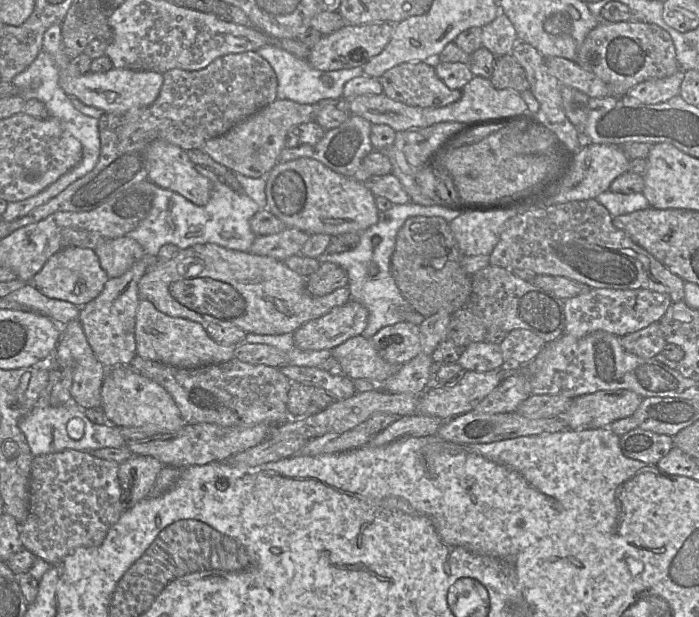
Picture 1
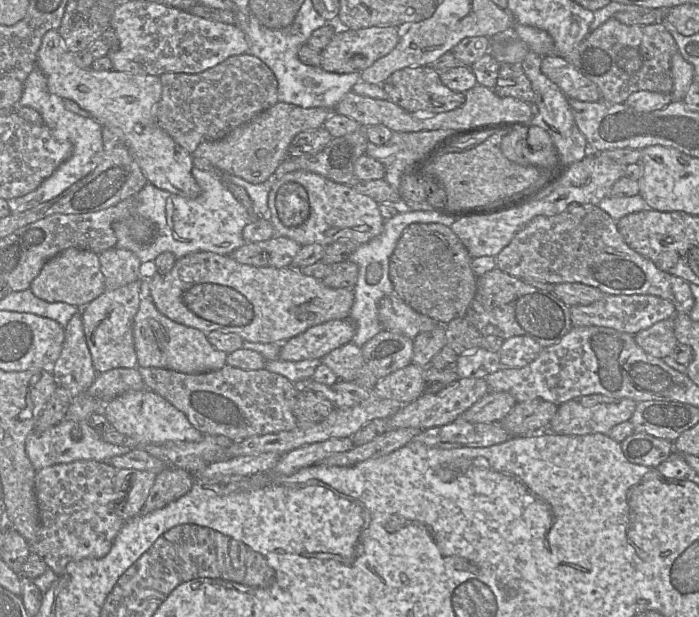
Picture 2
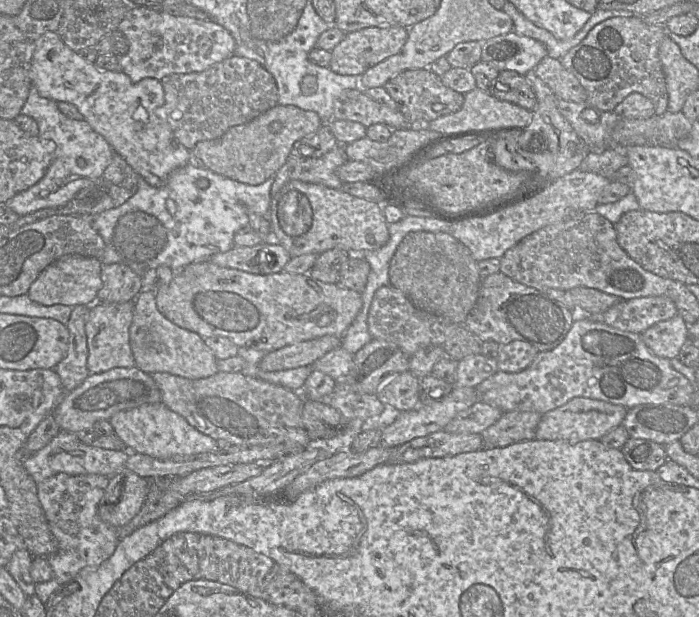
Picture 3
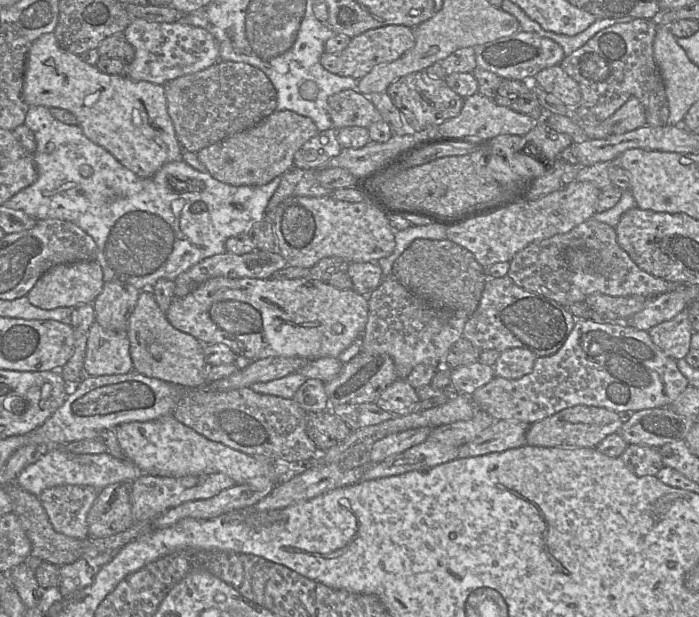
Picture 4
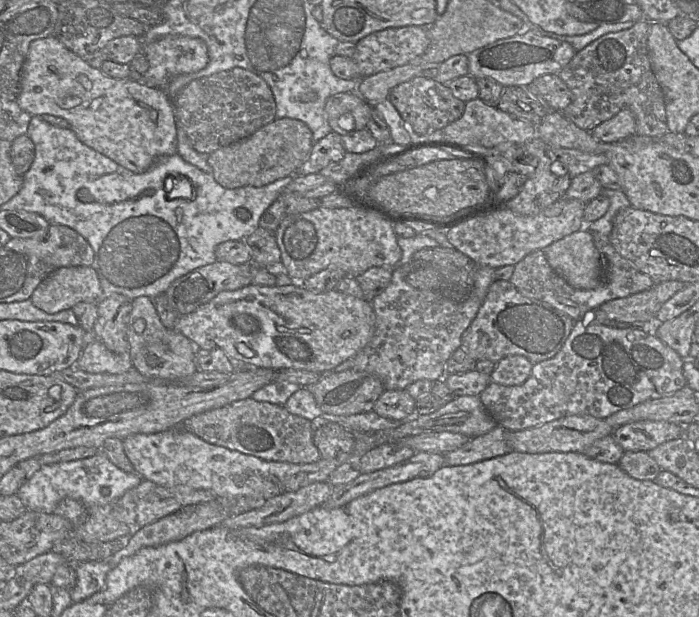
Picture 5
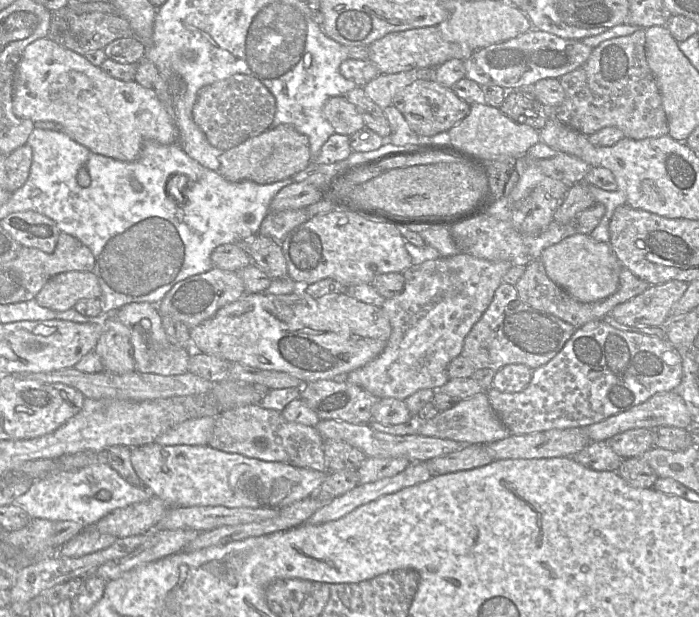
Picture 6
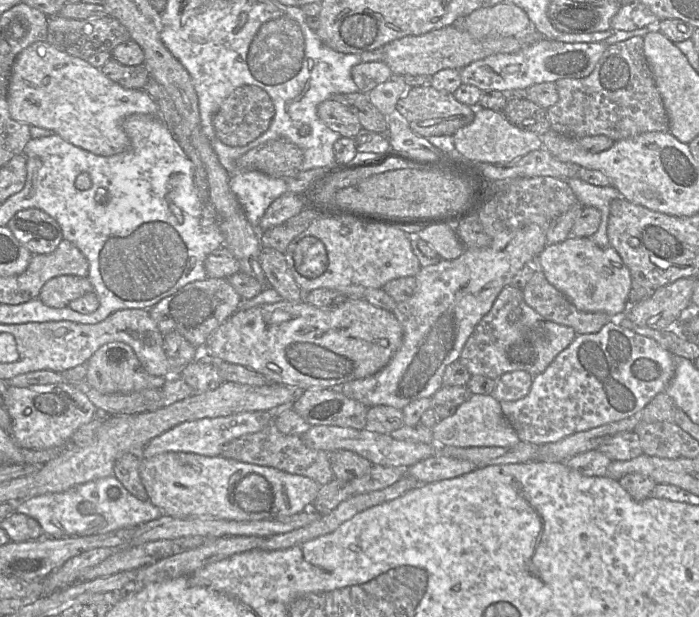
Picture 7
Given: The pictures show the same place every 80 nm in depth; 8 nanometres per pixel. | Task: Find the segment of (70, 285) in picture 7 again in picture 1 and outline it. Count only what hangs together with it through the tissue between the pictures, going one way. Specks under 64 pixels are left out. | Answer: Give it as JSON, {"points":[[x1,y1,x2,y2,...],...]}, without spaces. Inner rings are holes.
{"points":[[71,246,54,253,29,283,49,298,83,307,102,292,108,279,93,249]]}

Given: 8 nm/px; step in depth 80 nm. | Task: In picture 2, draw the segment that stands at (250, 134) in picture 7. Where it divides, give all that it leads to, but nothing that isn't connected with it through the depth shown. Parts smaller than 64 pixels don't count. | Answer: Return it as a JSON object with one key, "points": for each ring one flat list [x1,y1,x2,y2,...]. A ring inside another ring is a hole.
{"points":[[240,54,240,55,230,56,229,58,217,64,216,66,209,68,203,72,197,73,197,74,167,72,167,73,160,75,159,77,160,77,160,81,162,85,162,93,161,93,160,101,158,103,155,103,152,106,153,116,156,117,156,120,159,126,164,131,166,131,177,144,179,144,183,149,185,149,189,153,192,153,201,142,216,141,225,137,234,128,244,123,247,123,248,121,253,119,255,116,267,110,268,108,272,107,278,102,278,96,277,96,278,83,277,83,277,79,274,73,258,57,250,55,250,54]]}

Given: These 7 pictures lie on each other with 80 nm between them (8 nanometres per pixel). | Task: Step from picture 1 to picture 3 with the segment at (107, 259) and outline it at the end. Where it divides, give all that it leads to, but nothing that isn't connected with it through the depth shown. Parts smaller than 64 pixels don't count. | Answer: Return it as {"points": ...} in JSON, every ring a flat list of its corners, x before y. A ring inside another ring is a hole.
{"points":[[102,264,102,287,96,302,134,302,142,291,142,276,120,264]]}

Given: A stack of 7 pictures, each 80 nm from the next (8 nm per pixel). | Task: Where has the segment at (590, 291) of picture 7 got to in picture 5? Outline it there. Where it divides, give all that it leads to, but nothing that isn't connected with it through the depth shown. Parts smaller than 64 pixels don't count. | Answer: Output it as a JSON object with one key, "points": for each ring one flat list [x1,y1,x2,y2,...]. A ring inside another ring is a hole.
{"points":[[587,229,573,232,543,251,551,268,572,287,588,290,603,283,603,258]]}

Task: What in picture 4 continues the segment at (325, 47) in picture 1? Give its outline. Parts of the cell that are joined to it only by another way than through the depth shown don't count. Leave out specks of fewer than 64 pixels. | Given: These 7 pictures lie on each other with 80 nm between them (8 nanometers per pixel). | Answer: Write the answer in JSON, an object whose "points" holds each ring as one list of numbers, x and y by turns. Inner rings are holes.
{"points":[[403,25,367,30,350,38,347,47,339,54,341,70,338,75,359,80,375,66,401,57,414,43,414,29]]}

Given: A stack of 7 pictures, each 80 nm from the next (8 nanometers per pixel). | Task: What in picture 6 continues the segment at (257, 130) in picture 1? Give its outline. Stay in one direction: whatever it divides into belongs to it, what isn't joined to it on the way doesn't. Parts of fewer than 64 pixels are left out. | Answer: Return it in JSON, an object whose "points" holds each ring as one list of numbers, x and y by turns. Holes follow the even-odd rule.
{"points":[[281,124,223,151,218,160,220,163,218,172,227,181,250,180,258,184,274,183,292,177,309,165,311,162,309,140,292,125]]}

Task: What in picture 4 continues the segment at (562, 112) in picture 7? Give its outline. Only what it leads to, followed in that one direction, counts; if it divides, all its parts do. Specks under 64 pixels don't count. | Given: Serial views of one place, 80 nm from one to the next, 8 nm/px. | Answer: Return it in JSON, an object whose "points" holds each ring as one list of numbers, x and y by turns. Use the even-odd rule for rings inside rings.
{"points":[[633,19,625,23,617,23,607,27,582,47,565,56,560,63,561,68,579,85,582,98,576,113,580,117,593,116,599,121,612,116,630,97,636,97,645,111,646,125,663,127,668,124,669,109,664,82,653,56,653,42,657,25,651,19]]}

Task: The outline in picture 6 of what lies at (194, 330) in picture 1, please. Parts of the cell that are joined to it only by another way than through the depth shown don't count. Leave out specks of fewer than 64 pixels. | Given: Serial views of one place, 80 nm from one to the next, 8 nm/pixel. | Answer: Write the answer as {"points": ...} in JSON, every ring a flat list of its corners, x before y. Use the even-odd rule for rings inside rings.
{"points":[[133,302,116,312,117,319,128,329,129,340,133,348,135,369,141,373,152,373,162,376,181,375,188,372,191,358,191,347,184,348,173,344,163,326,162,316,157,305,148,302]]}

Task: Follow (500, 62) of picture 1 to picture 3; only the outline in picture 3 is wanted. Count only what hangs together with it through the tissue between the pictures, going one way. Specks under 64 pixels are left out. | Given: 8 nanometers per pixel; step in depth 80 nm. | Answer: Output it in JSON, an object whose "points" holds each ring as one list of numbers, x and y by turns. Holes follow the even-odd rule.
{"points":[[503,70,491,86,490,93,497,99,511,102,531,112,536,106,536,96,524,75]]}

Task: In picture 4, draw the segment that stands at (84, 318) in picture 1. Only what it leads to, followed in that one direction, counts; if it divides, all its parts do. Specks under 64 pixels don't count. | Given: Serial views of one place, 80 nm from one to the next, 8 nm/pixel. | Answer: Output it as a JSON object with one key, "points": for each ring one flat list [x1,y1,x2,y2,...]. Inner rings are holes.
{"points":[[95,321,89,329,83,368,85,376,131,372,134,367,127,331,107,330]]}

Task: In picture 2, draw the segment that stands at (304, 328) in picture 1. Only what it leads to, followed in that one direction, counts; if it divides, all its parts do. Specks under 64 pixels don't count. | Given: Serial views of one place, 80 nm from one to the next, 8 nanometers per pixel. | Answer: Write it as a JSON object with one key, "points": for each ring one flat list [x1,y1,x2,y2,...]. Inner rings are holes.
{"points":[[349,318,312,326,284,342,279,358,285,361,321,359,332,350,352,341,355,326]]}

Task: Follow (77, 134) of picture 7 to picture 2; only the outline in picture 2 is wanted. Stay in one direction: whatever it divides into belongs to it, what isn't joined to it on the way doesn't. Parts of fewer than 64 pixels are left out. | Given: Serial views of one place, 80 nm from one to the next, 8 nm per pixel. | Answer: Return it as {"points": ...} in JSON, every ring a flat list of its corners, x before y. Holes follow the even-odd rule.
{"points":[[57,30,45,33,37,53,36,66,45,75,48,90,63,99,76,102,101,126,121,129,126,146,150,184,185,198,198,197,201,187,191,173,192,154,177,144,153,116,152,106,160,101,162,93,160,77,113,69,95,71,80,68,75,63,74,56,63,45]]}

